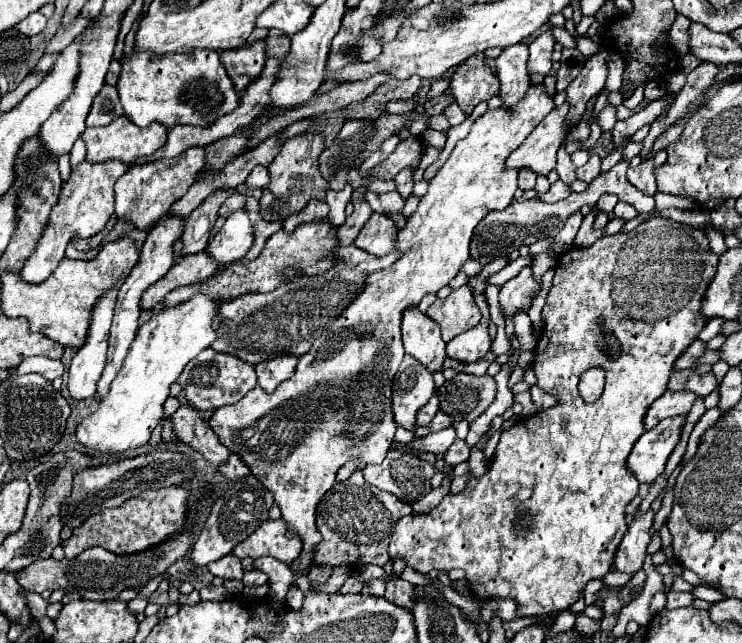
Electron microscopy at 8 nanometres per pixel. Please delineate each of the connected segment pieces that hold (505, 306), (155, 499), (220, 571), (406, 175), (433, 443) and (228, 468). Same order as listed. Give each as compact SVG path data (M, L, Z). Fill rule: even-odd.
M525 267L515 279L507 281L499 291L499 305L505 319L513 319L519 311L529 311L537 297L539 283L533 277L531 267Z
M175 485L175 487L143 491L139 493L139 497L125 501L117 509L105 509L99 515L91 515L81 527L73 531L73 537L63 543L65 557L77 557L89 547L103 547L117 555L133 555L151 549L171 539L185 525L187 499L189 499L187 489Z
M225 555L213 563L207 565L207 569L223 579L241 579L243 577L243 567L241 567L241 559L237 559L235 555Z
M403 169L401 173L397 173L395 177L395 185L397 185L397 193L407 199L413 191L413 169Z
M443 429L443 431L431 433L429 437L413 437L413 441L409 445L393 443L391 449L399 451L399 453L409 453L409 455L417 455L417 453L443 455L453 441L455 441L455 429Z
M229 455L229 459L217 467L225 479L243 479L249 475L249 467L239 459L239 455Z

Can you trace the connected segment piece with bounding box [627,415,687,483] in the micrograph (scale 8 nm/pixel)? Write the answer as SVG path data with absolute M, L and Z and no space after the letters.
M685 415L663 419L637 439L633 451L627 457L627 469L637 477L639 483L651 483L663 473L671 451L681 439L685 421Z

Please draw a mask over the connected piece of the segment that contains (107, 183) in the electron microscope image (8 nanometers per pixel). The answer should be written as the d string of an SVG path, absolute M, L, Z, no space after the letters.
M109 159L109 161L101 161L101 163L83 161L71 169L71 177L63 183L59 201L51 209L47 227L45 227L43 235L39 237L35 251L31 253L31 257L25 261L25 265L21 269L21 277L25 281L29 281L29 283L45 281L55 271L59 261L65 257L65 249L75 237L87 239L105 229L105 225L111 219L113 209L115 209L113 185L125 171L127 171L127 165L117 159Z

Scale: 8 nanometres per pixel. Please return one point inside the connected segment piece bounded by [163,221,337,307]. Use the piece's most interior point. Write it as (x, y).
(308, 249)

